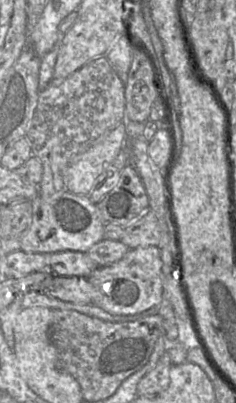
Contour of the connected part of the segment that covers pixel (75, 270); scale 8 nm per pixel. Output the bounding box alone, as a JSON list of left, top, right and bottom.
[44,251,98,278]

